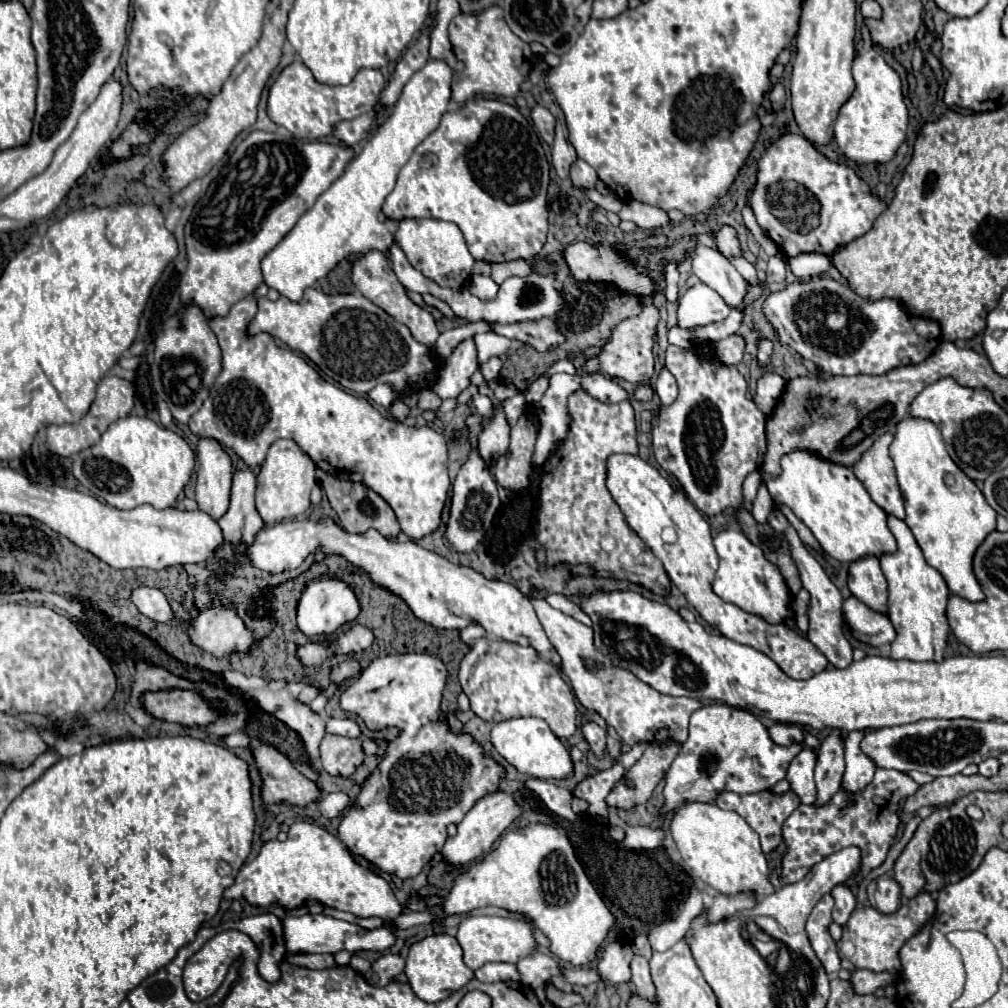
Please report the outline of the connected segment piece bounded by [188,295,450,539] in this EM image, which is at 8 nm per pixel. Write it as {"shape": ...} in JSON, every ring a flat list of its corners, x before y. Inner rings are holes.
{"shape":[[250,295,236,305,232,305,226,317,216,317,210,321,214,335,218,337,222,349,222,371,214,381,208,401,204,401,200,413,188,423,190,431,198,437,216,437,224,447,230,447,238,457,242,457,250,467,262,465,266,453,274,439,288,437,298,443,298,447,324,471,350,481,362,481,372,491,384,497,384,501,394,509,402,531,410,539,420,539,432,533,440,523,440,513,448,497,450,477,448,477,448,447,446,439,432,427,408,427,404,423,394,423,380,415,366,399,358,399,336,385,324,381,314,367,310,367,294,351,280,347,272,335,258,333,250,335,248,325,256,315,256,295]]}

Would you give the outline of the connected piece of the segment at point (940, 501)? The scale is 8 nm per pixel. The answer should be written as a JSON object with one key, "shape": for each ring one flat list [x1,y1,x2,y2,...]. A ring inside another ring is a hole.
{"shape":[[902,419,896,427,890,455,896,465,898,485,906,507,906,525,914,533,924,559,930,567,938,569,950,593,972,603,984,601,984,591,974,575,974,555,984,539,996,529,997,513,986,503,976,483,950,459,944,439,932,421],[946,477,952,477,948,487]]}

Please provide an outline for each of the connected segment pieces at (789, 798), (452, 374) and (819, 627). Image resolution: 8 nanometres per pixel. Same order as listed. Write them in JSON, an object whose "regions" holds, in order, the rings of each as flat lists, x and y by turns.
{"regions":[[[724,791,716,797,714,803,720,809,736,811,762,837,764,853,774,851,782,843,782,823,800,805,798,797,792,791,784,795,776,795,772,791,752,795,738,795]],[[472,337,462,341,454,353,446,359,446,365,438,371,438,377,432,389,440,395,440,399,456,399,464,389,468,389,472,373,478,369,476,349]],[[774,511,772,517,768,517,768,525,786,537,788,545,790,545,790,553,792,553,792,559,800,571,800,579,802,579,802,585,804,589,810,591,810,609,808,609,808,617,810,617,810,631,808,631,808,639,826,655,826,659,836,667,836,669,846,669,850,663,852,663,852,647,848,643,848,639,844,637,844,631,842,631,842,611,840,611,840,605,842,605,842,595,840,591,836,589,836,585,828,579,828,575,824,573,824,569,820,567,820,563,816,561,816,557,810,553,810,549,802,543,802,539,798,537,796,529,790,525,790,521,784,517,782,511]]]}

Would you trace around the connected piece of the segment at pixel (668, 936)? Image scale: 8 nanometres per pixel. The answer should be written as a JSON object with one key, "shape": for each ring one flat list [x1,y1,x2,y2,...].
{"shape":[[692,885,688,899,682,903,682,909,670,919,670,923,660,923,650,929,648,939,650,939,652,951,666,951,674,943,678,943,684,937,690,921,696,917,696,913,702,911,702,905,704,905,702,893,698,887]]}

